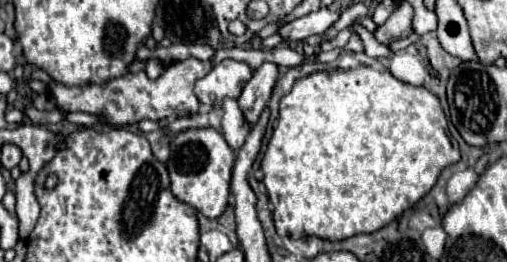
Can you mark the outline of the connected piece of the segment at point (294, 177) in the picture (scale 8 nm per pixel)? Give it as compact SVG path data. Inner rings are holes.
M342 51L338 58L338 68L334 72L316 72L310 74L306 78L296 80L294 88L290 94L286 94L280 100L280 116L278 116L278 124L272 132L272 138L268 142L268 148L264 152L262 158L262 170L264 170L264 186L268 190L268 198L274 204L274 224L276 224L276 232L280 236L290 236L290 238L302 238L302 236L318 236L324 240L346 240L350 236L356 234L370 234L376 232L380 228L384 228L386 224L390 224L396 216L400 216L404 210L412 208L420 198L424 198L432 186L436 184L440 172L458 162L460 160L460 150L452 146L450 138L448 138L448 120L442 109L438 96L430 94L426 88L416 88L410 86L406 82L396 80L387 70L389 67L388 58L371 58L364 52L354 53L351 51ZM344 74L344 82L348 82L346 86L354 88L352 92L340 92L340 80Z

